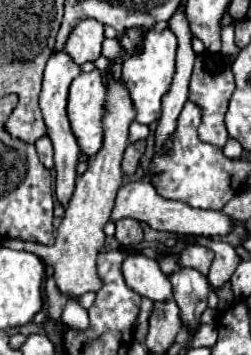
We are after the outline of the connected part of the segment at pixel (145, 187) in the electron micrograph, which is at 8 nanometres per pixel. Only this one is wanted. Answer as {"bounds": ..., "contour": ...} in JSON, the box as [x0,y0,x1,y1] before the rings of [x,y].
{"bounds":[111,181,233,237],"contour":[[[133,181],[133,183],[123,185],[117,191],[117,201],[115,201],[115,207],[111,213],[111,221],[119,221],[125,217],[147,223],[151,229],[157,229],[157,231],[183,233],[183,235],[205,235],[205,237],[227,235],[231,231],[231,225],[233,225],[233,221],[227,215],[223,215],[221,211],[195,209],[195,207],[189,207],[187,203],[169,201],[169,199],[161,197],[149,181]]]}

